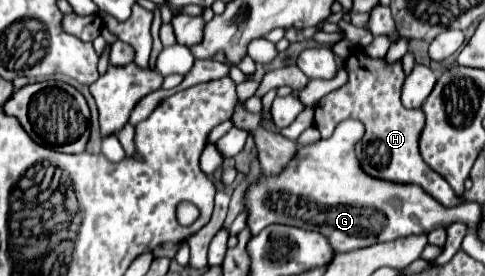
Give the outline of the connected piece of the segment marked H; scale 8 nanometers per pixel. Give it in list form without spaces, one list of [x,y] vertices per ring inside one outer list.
[[[354,48],[344,62],[344,70],[348,72],[348,82],[342,88],[326,94],[316,104],[314,124],[320,130],[322,138],[330,138],[334,128],[342,122],[342,118],[358,118],[366,126],[366,134],[356,146],[356,154],[360,158],[362,168],[370,176],[392,182],[418,184],[440,204],[448,208],[458,206],[462,198],[456,198],[448,182],[444,182],[444,178],[440,178],[440,174],[428,168],[428,164],[420,158],[418,138],[420,130],[424,128],[424,110],[422,108],[408,110],[400,102],[402,80],[406,78],[402,70],[402,60],[386,62],[386,58],[368,56],[364,48]]]

